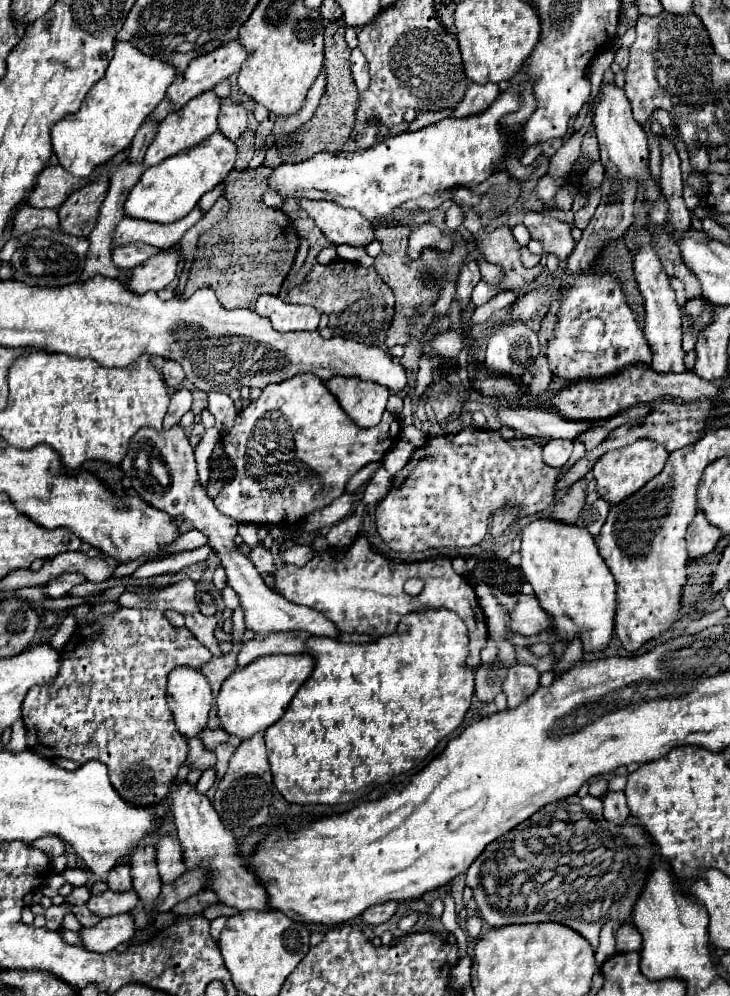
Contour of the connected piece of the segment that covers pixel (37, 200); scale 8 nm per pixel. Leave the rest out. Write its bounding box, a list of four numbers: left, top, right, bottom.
[28,165,70,209]

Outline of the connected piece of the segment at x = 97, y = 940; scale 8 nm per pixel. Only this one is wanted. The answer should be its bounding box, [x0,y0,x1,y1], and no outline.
[80,913,134,953]

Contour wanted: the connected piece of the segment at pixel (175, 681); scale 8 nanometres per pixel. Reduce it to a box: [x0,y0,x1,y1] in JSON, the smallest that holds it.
[168,667,212,737]

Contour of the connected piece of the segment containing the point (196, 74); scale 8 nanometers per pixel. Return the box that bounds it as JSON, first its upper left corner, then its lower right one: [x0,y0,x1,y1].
[166,39,248,109]

